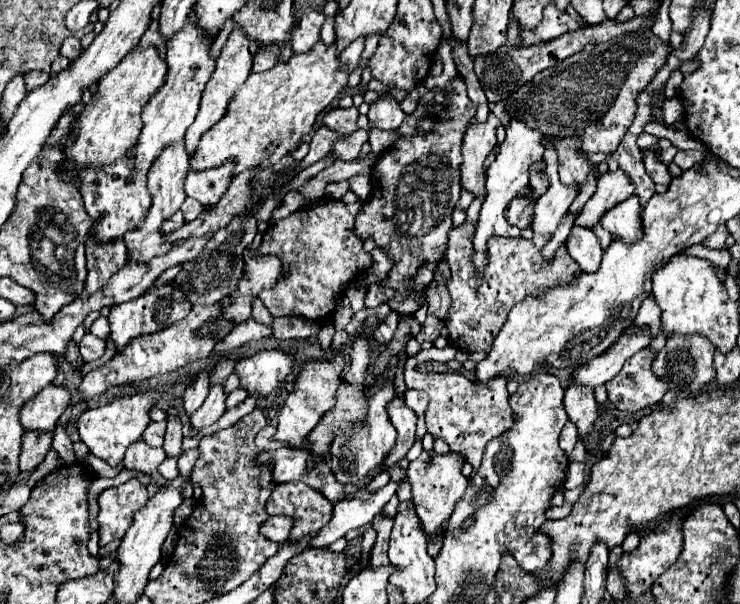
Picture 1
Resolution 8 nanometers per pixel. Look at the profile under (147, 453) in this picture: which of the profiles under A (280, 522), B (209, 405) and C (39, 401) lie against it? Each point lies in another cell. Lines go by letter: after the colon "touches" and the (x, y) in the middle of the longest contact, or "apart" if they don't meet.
A: apart
B: apart
C: apart

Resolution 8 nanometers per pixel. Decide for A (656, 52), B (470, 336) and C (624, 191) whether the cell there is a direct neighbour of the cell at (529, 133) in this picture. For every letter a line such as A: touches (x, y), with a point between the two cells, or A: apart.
A: touches (526, 124)
B: touches (486, 249)
C: apart

